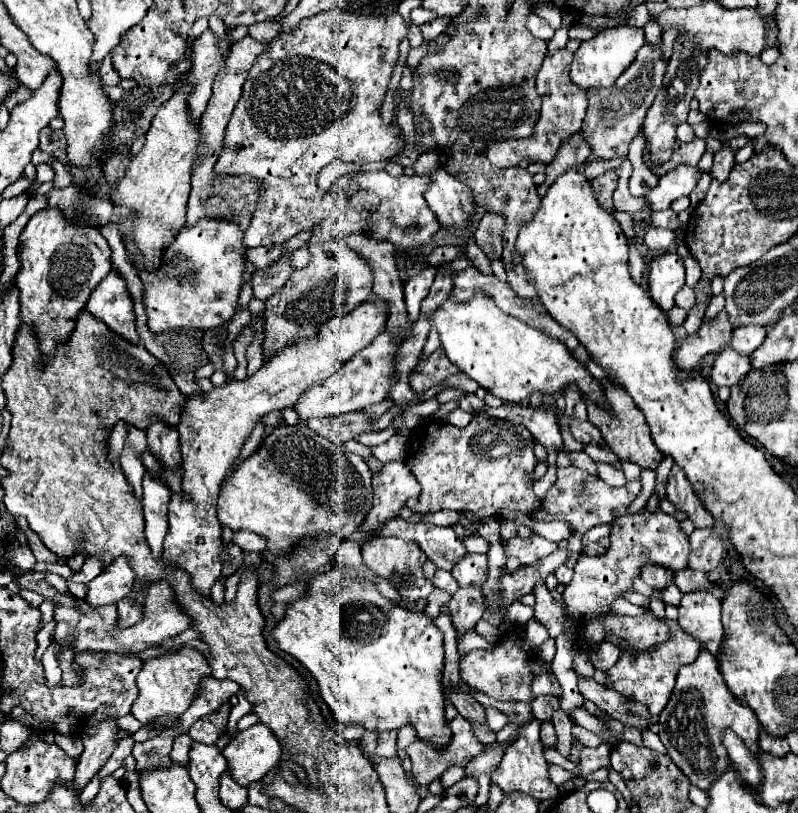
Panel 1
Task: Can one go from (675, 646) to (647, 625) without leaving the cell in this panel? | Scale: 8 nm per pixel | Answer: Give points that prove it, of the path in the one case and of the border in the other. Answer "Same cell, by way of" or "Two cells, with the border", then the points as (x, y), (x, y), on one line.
Two cells, with the border (633, 649), (643, 651), (669, 639), (669, 629), (666, 627), (666, 624), (657, 620), (656, 617)

